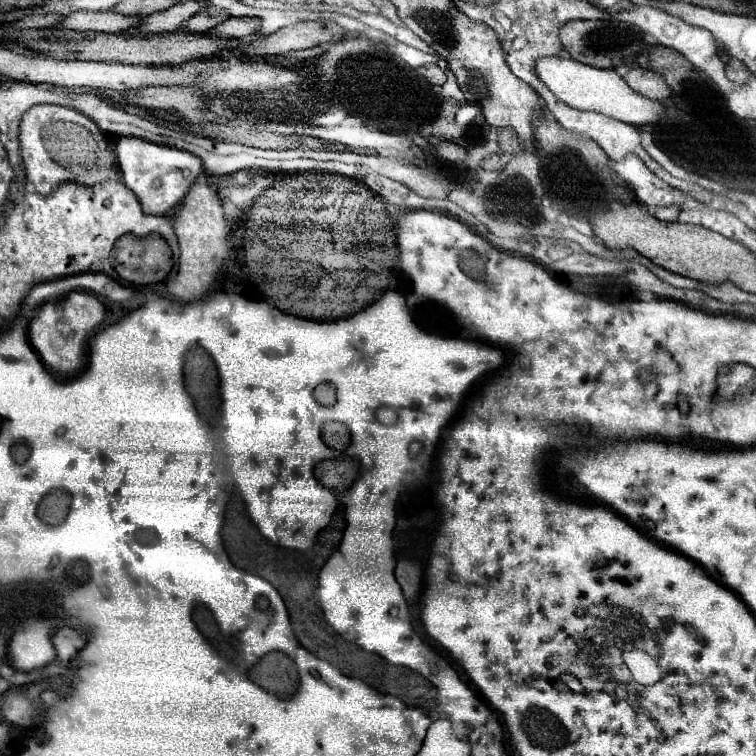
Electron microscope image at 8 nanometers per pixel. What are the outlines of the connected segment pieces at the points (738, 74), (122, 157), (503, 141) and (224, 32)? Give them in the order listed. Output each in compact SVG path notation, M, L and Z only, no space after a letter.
M730 60L730 62L728 62L728 66L726 66L726 76L728 76L728 80L732 80L734 84L744 84L744 82L750 78L746 66L744 66L742 62L738 62L738 60Z
M132 136L120 138L116 144L116 156L124 184L138 196L142 210L154 216L164 216L170 210L174 210L178 204L182 204L184 196L188 194L188 188L202 174L202 160L198 156L186 150L158 146L142 138L132 138Z
M498 130L498 146L504 154L520 154L522 146L512 130Z
M228 18L228 20L220 22L218 26L214 26L206 36L244 40L244 38L256 34L258 26L260 26L260 20L256 20L256 18Z

